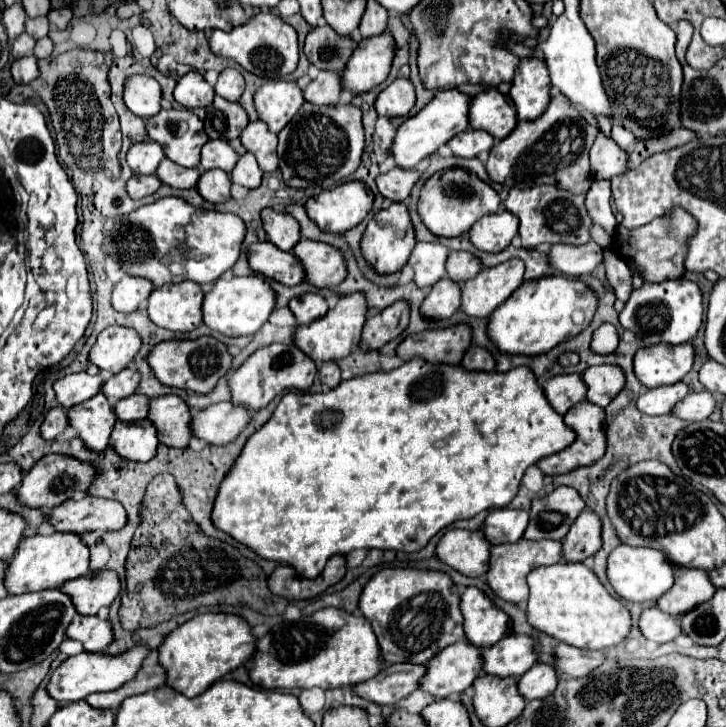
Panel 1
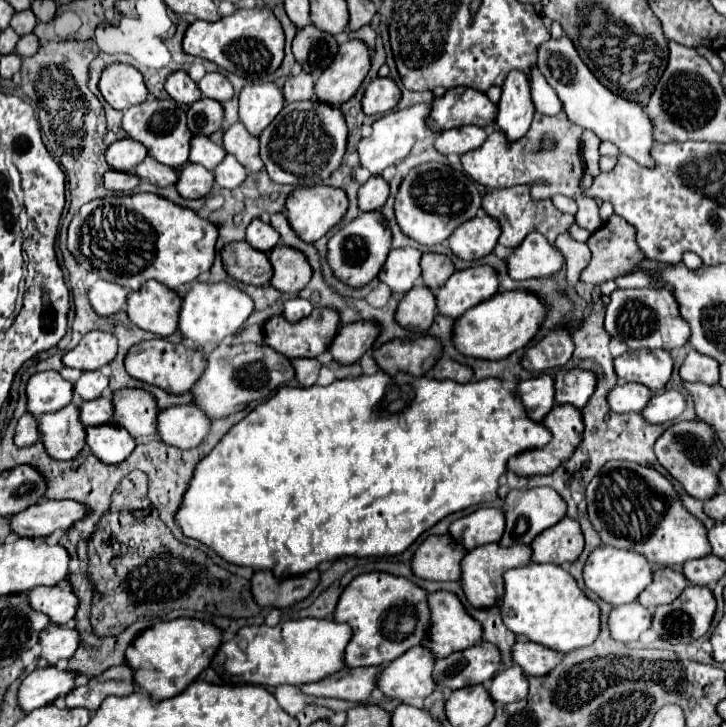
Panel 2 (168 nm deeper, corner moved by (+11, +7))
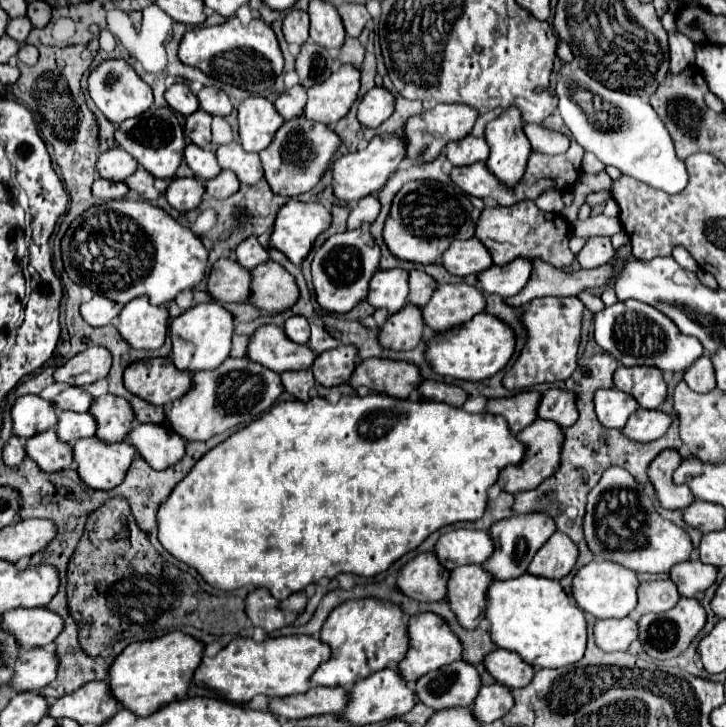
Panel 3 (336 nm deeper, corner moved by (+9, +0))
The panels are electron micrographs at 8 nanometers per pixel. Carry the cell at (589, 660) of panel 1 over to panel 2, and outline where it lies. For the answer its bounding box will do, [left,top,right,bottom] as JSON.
[512,638,564,676]

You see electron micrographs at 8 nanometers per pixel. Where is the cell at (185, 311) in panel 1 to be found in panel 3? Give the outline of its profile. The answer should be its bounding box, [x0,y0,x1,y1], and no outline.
[118,297,168,349]

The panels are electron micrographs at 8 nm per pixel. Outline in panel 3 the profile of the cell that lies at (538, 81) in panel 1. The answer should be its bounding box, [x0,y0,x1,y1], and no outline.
[486,107,532,187]

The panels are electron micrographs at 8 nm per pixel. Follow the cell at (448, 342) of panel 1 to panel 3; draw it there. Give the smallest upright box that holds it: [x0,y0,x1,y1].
[350,359,422,397]

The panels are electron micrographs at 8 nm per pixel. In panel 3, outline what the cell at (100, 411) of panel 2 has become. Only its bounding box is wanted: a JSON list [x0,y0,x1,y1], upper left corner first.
[58,411,96,443]

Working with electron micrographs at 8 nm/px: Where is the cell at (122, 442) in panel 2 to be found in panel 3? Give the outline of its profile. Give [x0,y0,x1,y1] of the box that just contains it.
[74,437,136,489]

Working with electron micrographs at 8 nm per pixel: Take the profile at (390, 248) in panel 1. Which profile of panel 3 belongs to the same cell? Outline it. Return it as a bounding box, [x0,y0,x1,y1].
[312,229,380,313]

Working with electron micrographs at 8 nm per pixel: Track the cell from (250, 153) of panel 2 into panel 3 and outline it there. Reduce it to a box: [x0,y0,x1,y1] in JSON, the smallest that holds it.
[216,141,264,185]

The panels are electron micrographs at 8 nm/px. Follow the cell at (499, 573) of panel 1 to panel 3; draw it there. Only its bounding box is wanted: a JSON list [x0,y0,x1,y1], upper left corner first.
[448,565,490,627]

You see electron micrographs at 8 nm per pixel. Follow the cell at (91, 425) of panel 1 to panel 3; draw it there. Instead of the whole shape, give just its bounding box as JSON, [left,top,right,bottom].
[26,431,74,471]

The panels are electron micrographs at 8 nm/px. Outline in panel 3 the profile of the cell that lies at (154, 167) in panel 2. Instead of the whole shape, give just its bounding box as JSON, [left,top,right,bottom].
[126,167,162,201]

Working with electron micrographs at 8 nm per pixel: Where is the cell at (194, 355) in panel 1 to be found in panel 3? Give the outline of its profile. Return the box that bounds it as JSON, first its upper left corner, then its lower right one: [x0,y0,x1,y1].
[124,357,192,405]

